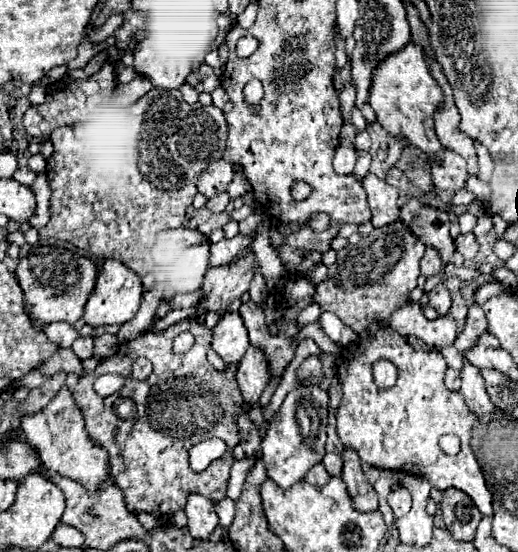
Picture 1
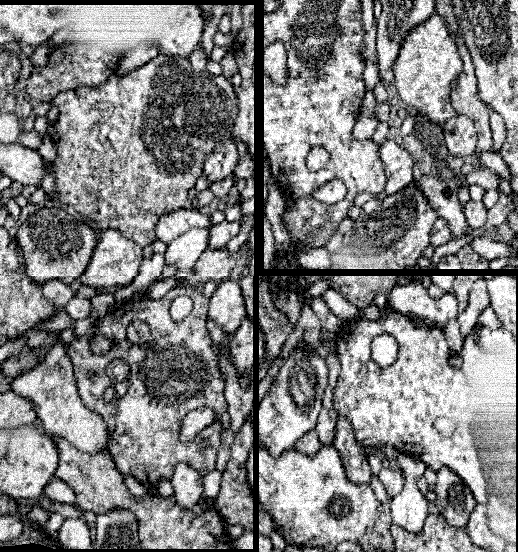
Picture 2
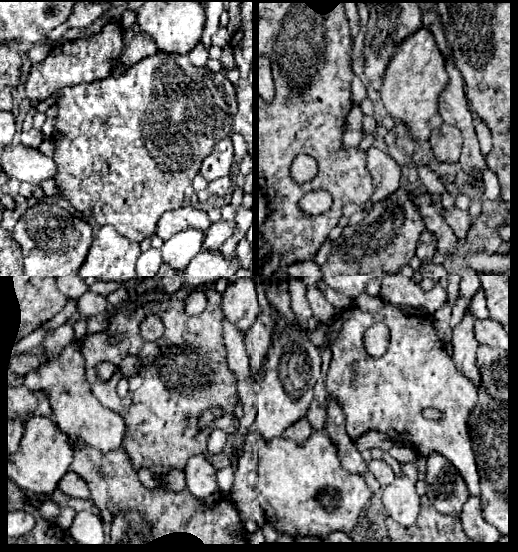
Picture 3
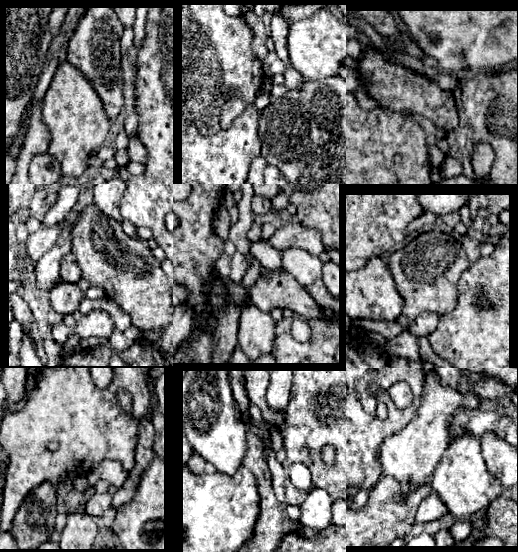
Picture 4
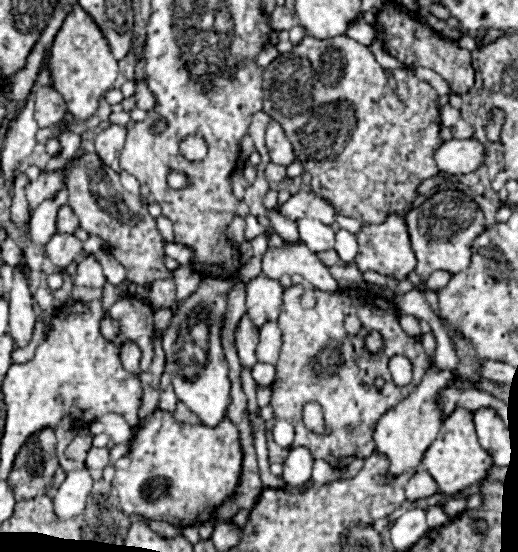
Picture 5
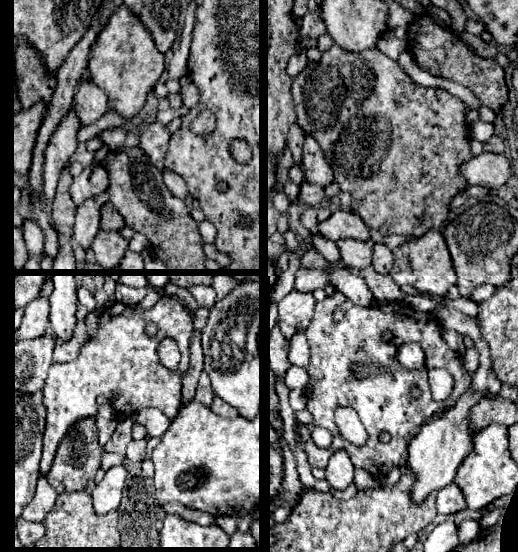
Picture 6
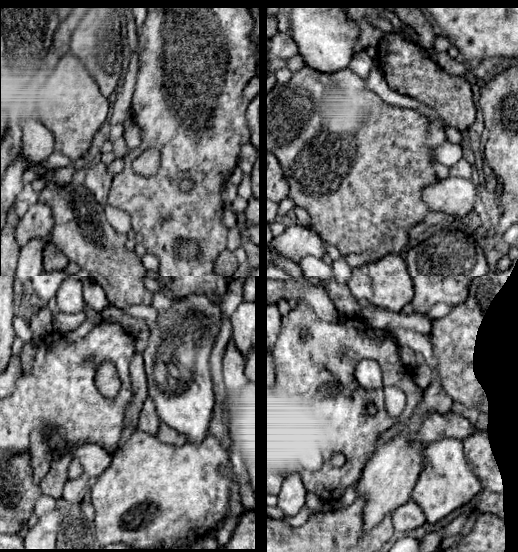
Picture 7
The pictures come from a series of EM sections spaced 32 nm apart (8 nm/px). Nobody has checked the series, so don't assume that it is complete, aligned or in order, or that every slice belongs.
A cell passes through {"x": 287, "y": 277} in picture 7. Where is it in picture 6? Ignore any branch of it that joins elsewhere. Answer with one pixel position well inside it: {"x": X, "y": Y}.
{"x": 311, "y": 259}

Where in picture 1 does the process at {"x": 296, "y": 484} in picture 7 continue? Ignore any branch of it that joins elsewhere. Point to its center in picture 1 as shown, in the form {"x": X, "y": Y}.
{"x": 202, "y": 520}

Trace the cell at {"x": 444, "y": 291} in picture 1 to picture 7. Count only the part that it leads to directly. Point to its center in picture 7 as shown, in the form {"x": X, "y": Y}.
{"x": 49, "y": 276}

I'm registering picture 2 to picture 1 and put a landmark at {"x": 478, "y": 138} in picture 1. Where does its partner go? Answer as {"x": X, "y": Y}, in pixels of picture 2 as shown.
{"x": 492, "y": 106}

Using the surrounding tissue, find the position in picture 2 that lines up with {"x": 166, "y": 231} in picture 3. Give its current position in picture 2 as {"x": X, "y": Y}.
{"x": 167, "y": 233}

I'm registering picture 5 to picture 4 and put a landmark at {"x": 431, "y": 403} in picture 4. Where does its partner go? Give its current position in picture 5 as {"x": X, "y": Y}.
{"x": 428, "y": 380}

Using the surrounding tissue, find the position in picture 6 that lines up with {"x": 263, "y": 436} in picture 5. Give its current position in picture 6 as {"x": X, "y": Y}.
{"x": 300, "y": 439}

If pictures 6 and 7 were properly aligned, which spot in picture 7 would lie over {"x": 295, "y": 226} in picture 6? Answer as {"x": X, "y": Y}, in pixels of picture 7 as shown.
{"x": 244, "y": 243}

